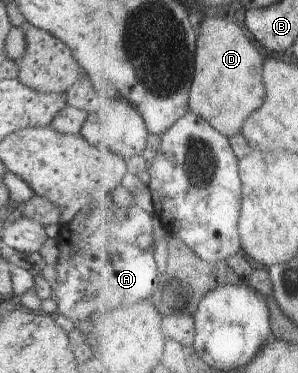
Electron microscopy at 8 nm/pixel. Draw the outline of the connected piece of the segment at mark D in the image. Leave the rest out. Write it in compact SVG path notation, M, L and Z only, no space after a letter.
M208 18L198 46L198 78L192 92L192 110L228 136L242 134L250 116L268 100L264 66L264 54L237 21Z

